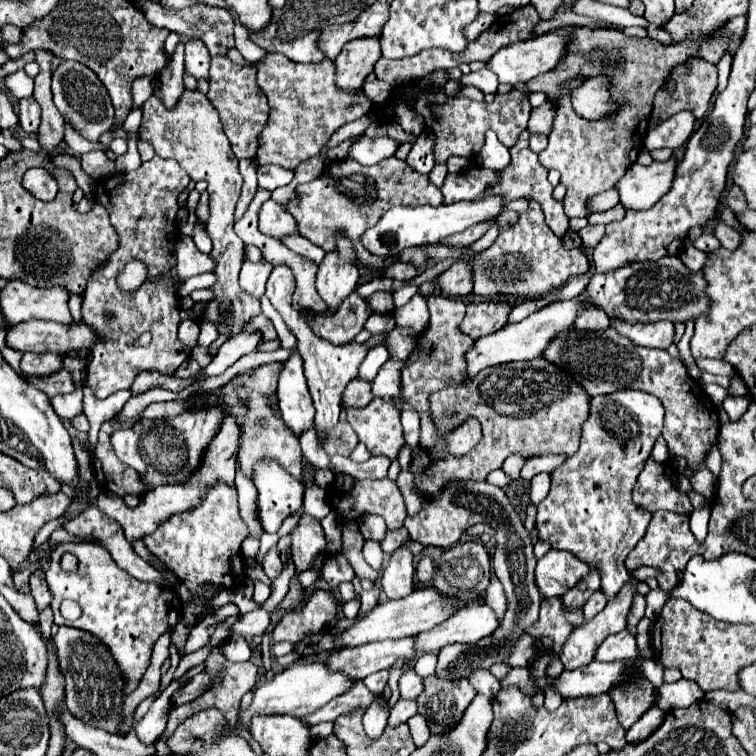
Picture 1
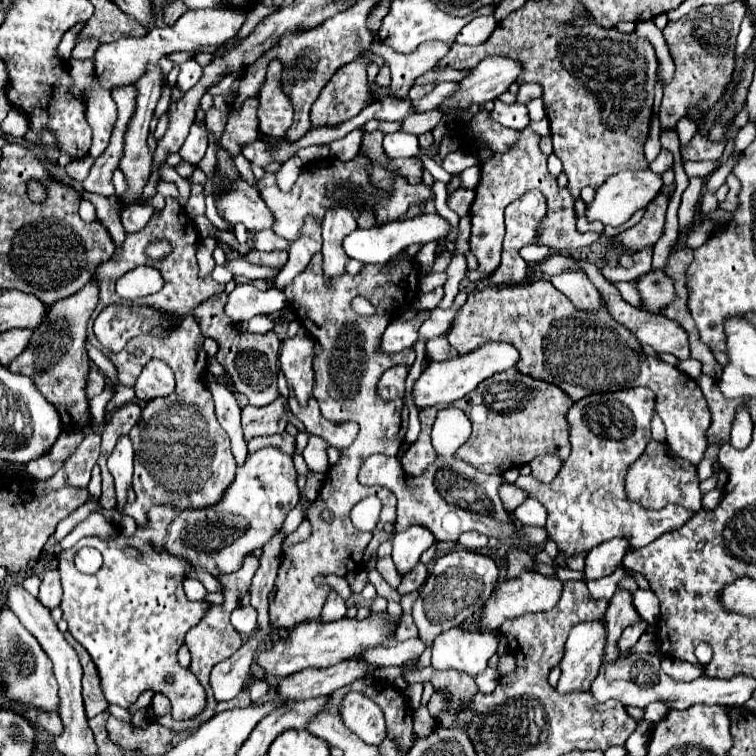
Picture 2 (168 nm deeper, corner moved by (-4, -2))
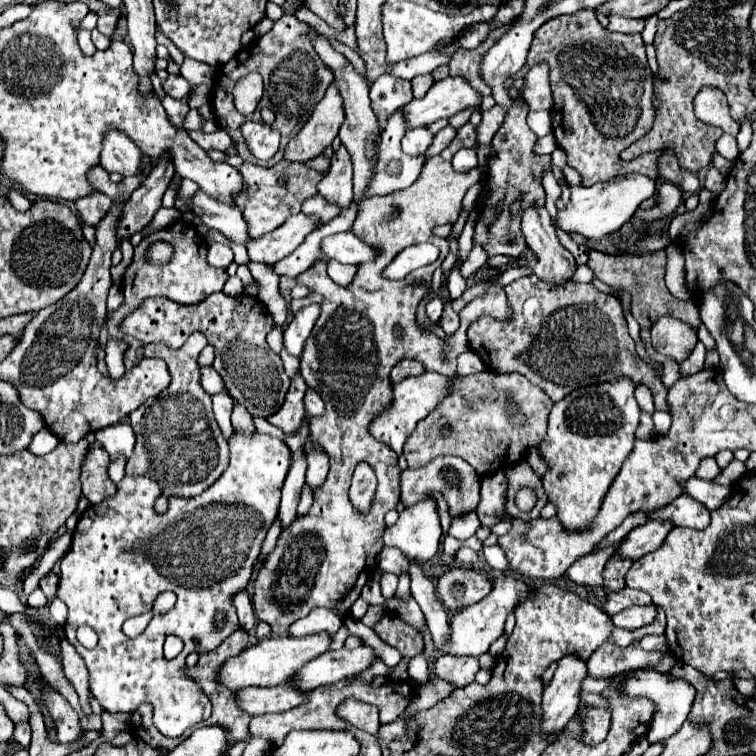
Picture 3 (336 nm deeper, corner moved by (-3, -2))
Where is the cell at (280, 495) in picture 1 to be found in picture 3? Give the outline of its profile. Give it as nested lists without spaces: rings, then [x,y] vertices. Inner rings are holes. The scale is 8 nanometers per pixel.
[[[232,433],[228,437],[230,447],[230,463],[226,471],[198,497],[170,497],[168,511],[164,515],[154,513],[154,501],[162,495],[162,489],[156,481],[146,475],[126,475],[112,497],[106,497],[100,505],[88,507],[73,533],[70,553],[62,557],[60,563],[60,587],[58,597],[68,605],[68,621],[64,625],[66,639],[78,655],[84,659],[88,669],[90,691],[96,695],[98,703],[110,713],[132,713],[138,705],[150,703],[154,707],[154,725],[166,737],[180,737],[186,729],[206,721],[210,717],[210,701],[198,693],[198,684],[183,673],[188,653],[206,653],[216,649],[226,637],[230,637],[236,629],[240,629],[236,607],[232,605],[232,597],[246,589],[252,567],[260,555],[260,547],[264,537],[278,515],[280,505],[280,489],[286,477],[286,469],[290,467],[290,449],[282,439],[272,435],[254,433],[240,435]],[[172,591],[176,593],[176,605],[162,615],[154,615],[146,627],[146,631],[134,639],[122,633],[122,623],[128,617],[142,615],[154,607],[154,601],[160,593]],[[226,611],[228,621],[224,629],[214,629],[214,613]],[[78,625],[90,625],[98,633],[98,645],[94,649],[86,649],[76,639]],[[166,635],[178,635],[184,641],[184,651],[168,661],[162,653],[162,645]],[[194,637],[200,641],[194,643]]]

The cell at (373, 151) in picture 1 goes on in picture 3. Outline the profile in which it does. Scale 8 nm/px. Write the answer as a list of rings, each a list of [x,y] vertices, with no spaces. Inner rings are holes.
[[[412,129],[406,131],[406,135],[402,137],[402,151],[408,155],[424,155],[426,149],[430,147],[434,139],[434,133],[430,133],[428,129]]]

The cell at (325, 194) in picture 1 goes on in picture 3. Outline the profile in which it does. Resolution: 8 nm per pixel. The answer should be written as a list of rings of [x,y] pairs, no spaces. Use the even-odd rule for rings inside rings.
[[[280,161],[270,169],[252,163],[242,163],[238,171],[244,177],[244,189],[234,197],[234,205],[242,211],[242,217],[248,223],[248,235],[252,239],[258,239],[264,233],[278,229],[278,225],[282,225],[290,215],[296,215],[302,207],[302,201],[306,197],[312,197],[318,185],[318,171],[306,165],[286,165],[286,161]],[[282,175],[286,177],[286,185],[280,185],[278,181],[278,177]]]

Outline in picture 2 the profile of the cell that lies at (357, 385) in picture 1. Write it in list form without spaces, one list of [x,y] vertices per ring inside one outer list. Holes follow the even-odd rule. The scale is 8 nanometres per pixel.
[[[397,365],[397,367],[387,369],[381,375],[379,383],[377,383],[377,395],[383,401],[401,399],[403,393],[405,393],[405,377],[407,377],[407,371],[409,371],[409,367],[405,367],[405,365]]]

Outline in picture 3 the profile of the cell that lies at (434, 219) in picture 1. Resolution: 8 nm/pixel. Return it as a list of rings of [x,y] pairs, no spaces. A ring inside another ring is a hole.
[[[352,231],[324,237],[320,249],[322,249],[322,255],[326,259],[334,259],[338,263],[356,263],[356,265],[360,265],[360,263],[372,261],[376,257],[376,249],[358,241],[358,237],[354,237]]]

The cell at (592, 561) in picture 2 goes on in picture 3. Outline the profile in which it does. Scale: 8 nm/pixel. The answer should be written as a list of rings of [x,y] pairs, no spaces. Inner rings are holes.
[[[648,521],[646,525],[630,531],[630,535],[622,541],[620,549],[616,551],[616,555],[636,561],[646,553],[656,551],[664,543],[672,527],[674,527],[672,521]]]

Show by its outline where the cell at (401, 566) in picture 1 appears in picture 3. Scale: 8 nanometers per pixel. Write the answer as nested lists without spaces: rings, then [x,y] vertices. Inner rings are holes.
[[[430,497],[400,513],[398,521],[384,531],[384,545],[394,545],[406,557],[426,561],[438,553],[440,535],[436,501]]]

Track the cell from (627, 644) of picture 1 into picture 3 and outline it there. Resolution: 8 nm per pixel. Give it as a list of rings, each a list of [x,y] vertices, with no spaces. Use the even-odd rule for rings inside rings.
[[[646,605],[646,607],[630,607],[624,609],[616,615],[612,615],[612,623],[616,627],[628,629],[628,631],[636,631],[644,625],[650,625],[658,615],[658,607],[656,605]]]

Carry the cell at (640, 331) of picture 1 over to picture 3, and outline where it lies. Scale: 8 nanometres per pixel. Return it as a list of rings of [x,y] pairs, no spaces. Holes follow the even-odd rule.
[[[660,317],[650,337],[652,337],[652,347],[658,353],[672,357],[678,363],[682,363],[698,343],[696,329],[674,317]]]

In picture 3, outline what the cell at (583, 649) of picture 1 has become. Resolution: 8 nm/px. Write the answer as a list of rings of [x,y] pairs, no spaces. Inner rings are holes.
[[[574,655],[558,661],[558,669],[552,681],[544,689],[542,697],[542,727],[546,737],[562,731],[574,717],[580,705],[580,681],[586,677],[586,663]]]

